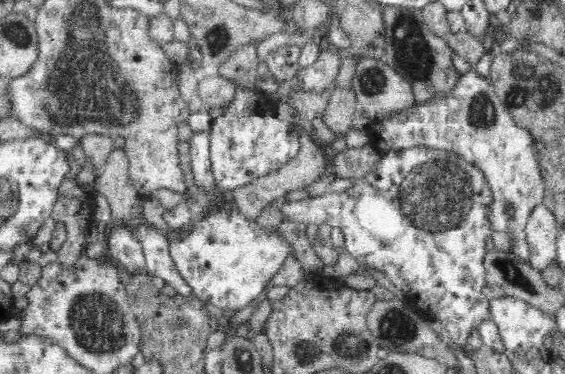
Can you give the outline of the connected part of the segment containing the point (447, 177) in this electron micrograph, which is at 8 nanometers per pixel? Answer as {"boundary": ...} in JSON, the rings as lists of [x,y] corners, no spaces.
{"boundary":[[[412,146],[406,148],[389,148],[382,152],[383,157],[376,165],[376,178],[366,178],[366,180],[357,180],[349,186],[347,190],[340,193],[326,192],[323,195],[316,197],[306,197],[302,200],[295,200],[293,202],[282,202],[282,220],[289,219],[295,223],[301,223],[304,225],[316,225],[320,226],[324,223],[329,224],[331,227],[338,226],[344,234],[345,242],[344,246],[348,254],[352,254],[352,258],[368,268],[368,270],[378,270],[382,272],[385,278],[390,280],[392,284],[402,290],[408,300],[412,301],[417,310],[426,318],[431,320],[438,320],[443,324],[444,328],[449,334],[449,338],[459,344],[468,357],[472,357],[473,350],[467,343],[467,338],[474,329],[478,328],[480,322],[488,319],[488,299],[483,295],[482,288],[488,283],[485,280],[485,266],[484,256],[486,256],[486,240],[492,238],[492,223],[491,212],[492,202],[492,189],[488,185],[488,180],[484,175],[484,172],[480,171],[480,167],[468,162],[458,153],[446,151],[444,149],[434,149],[426,146]]]}

